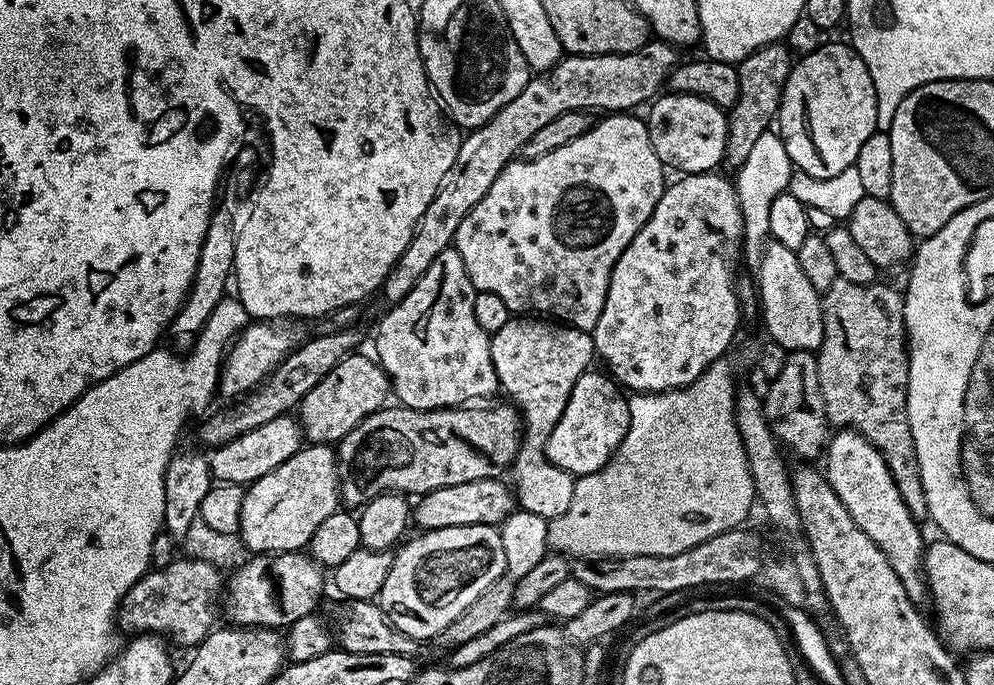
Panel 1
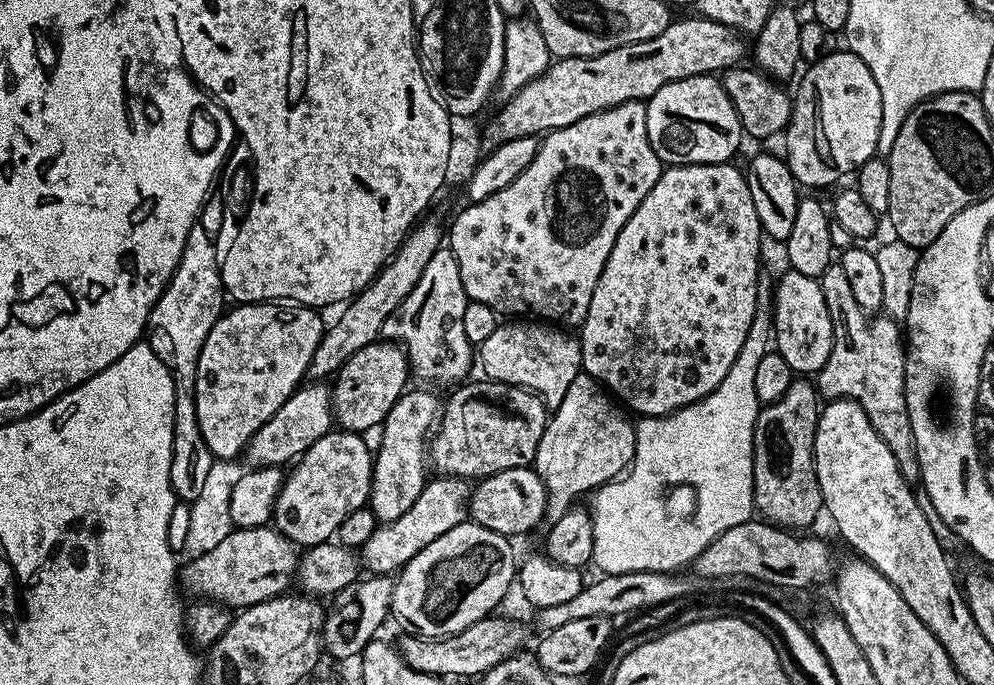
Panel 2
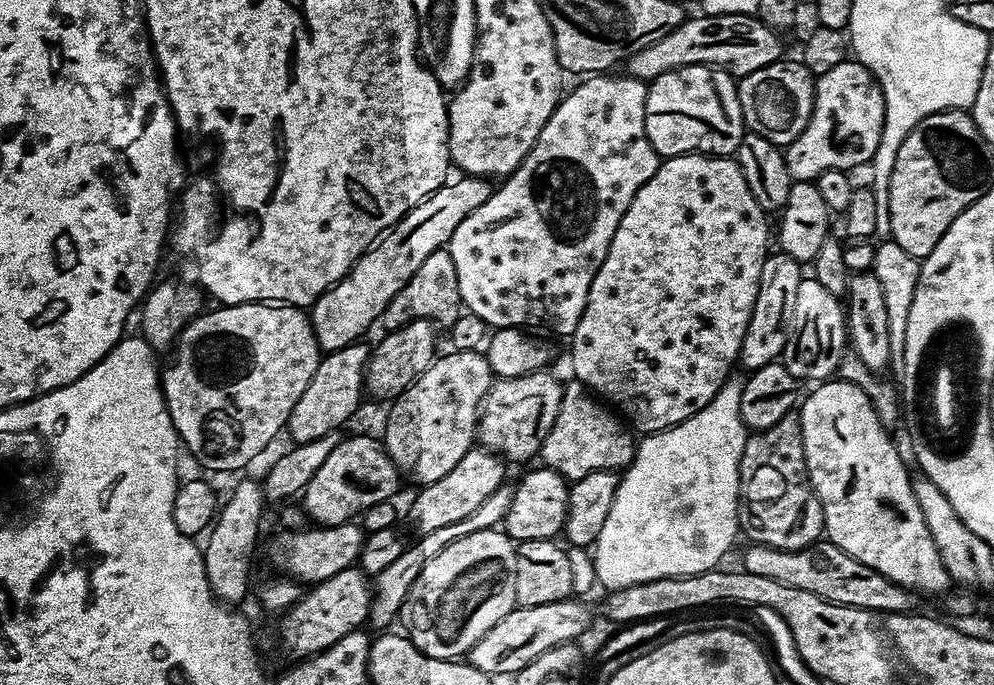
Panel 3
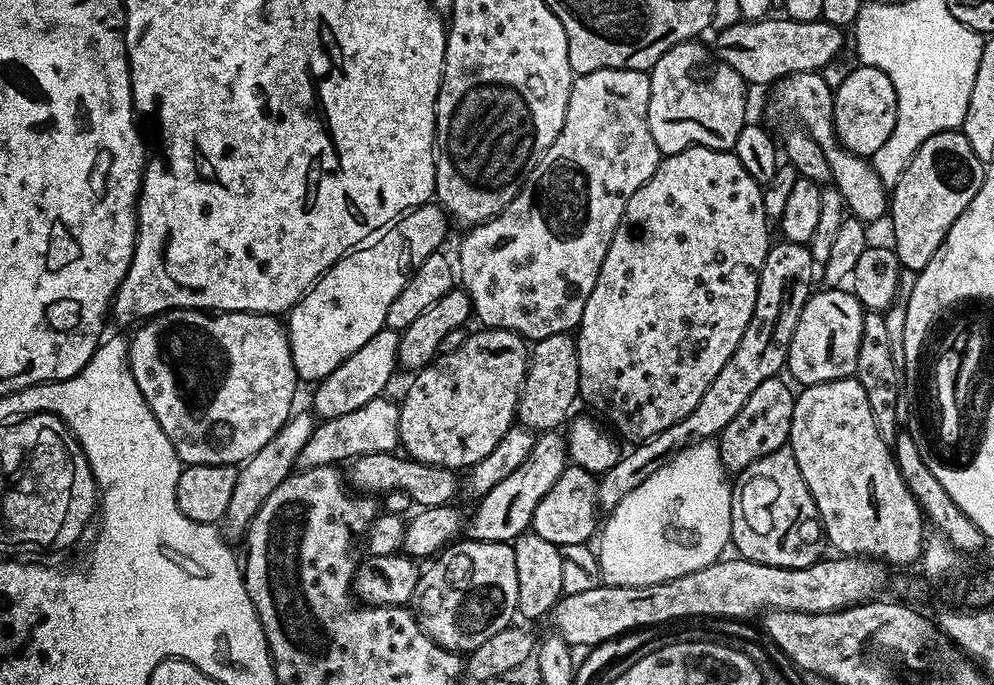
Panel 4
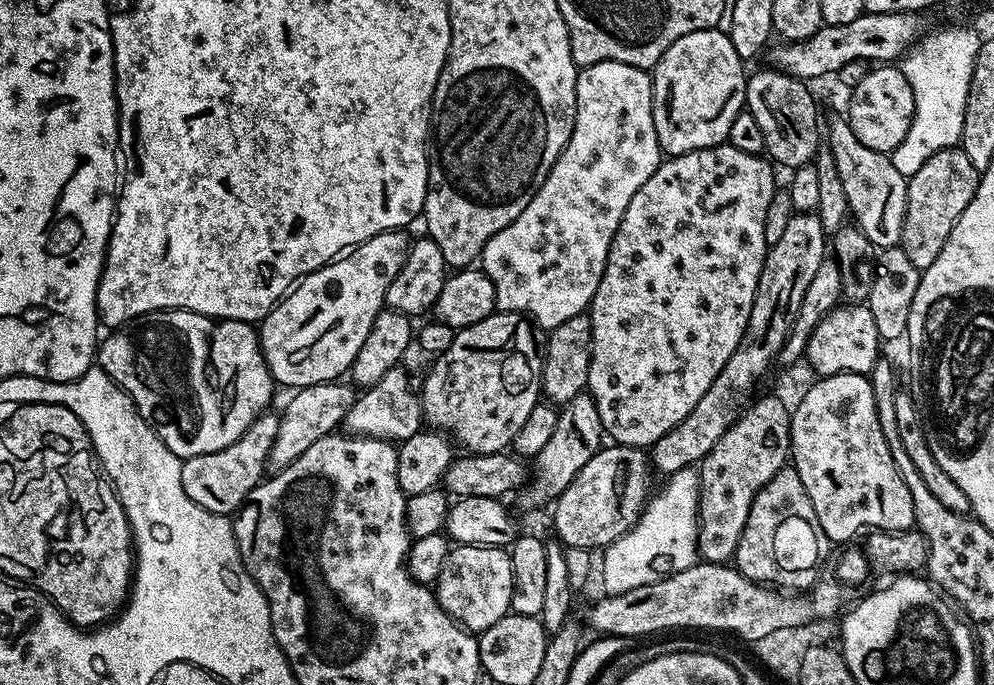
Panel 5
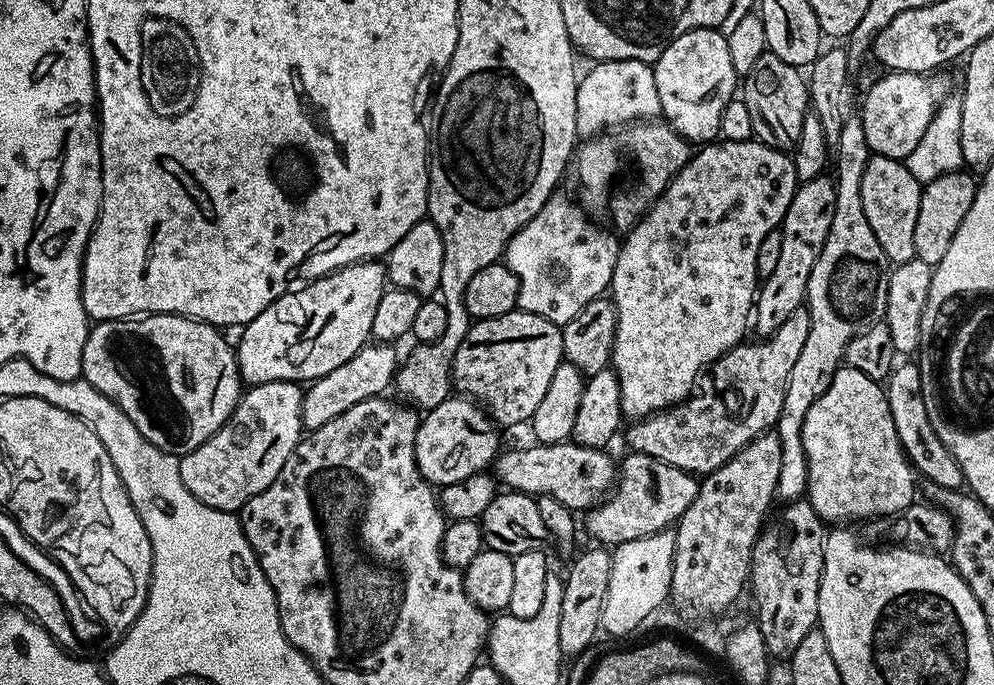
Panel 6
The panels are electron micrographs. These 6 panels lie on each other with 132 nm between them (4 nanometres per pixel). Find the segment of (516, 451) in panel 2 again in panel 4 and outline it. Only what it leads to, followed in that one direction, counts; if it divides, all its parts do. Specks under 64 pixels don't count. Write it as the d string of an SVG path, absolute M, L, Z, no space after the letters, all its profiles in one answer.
M563 332L550 334L550 338L535 341L528 358L528 373L520 393L520 405L516 407L519 423L539 434L559 429L569 419L571 410L578 404L580 371L575 335Z

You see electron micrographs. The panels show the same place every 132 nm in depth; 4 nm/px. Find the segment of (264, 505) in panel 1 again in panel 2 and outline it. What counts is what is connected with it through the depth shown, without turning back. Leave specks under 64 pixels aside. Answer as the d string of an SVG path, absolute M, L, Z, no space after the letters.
M330 431L291 465L276 503L274 527L277 532L305 549L327 544L346 517L368 504L374 452L364 440L367 439L358 432Z

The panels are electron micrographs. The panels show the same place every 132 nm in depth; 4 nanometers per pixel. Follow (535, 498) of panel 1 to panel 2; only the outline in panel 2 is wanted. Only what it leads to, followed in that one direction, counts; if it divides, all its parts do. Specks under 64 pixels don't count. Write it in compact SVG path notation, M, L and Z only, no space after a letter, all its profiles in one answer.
M500 322L497 323L494 334L486 338L478 346L478 364L484 367L483 375L489 380L497 380L503 384L513 384L519 388L526 388L530 392L535 392L544 402L545 408L555 410L562 405L562 398L566 395L566 390L570 387L570 382L574 381L576 375L582 372L580 363L582 354L580 353L580 341L571 331L560 326L553 326L548 322Z

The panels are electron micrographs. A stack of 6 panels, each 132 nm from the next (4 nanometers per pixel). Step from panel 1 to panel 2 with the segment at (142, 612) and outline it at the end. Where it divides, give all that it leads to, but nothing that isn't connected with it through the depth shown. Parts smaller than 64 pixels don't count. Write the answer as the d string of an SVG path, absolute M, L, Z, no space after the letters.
M272 526L233 527L232 532L214 546L214 550L206 550L206 554L193 556L187 562L189 564L185 568L183 565L178 572L185 593L188 591L192 598L214 600L229 610L243 610L258 602L283 596L291 589L288 587L293 587L298 548Z

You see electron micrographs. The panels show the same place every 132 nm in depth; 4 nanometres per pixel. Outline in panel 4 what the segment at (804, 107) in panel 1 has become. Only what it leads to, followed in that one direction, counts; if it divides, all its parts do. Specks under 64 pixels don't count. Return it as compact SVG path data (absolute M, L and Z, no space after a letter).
M859 66L834 90L834 126L836 139L855 156L871 158L890 138L898 118L898 94L894 82L882 70Z

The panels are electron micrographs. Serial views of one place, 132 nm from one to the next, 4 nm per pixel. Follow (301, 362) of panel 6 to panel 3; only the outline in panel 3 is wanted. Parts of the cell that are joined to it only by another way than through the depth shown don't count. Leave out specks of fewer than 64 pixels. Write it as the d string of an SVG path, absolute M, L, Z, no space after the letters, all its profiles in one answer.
M464 174L459 178L461 180L454 181L455 179L453 179L451 182L445 182L434 194L430 194L425 200L415 204L393 228L389 228L379 240L373 243L367 252L362 253L357 258L356 265L337 284L327 288L311 304L312 330L316 335L317 344L325 353L336 352L339 348L345 348L348 344L357 343L363 337L360 335L375 320L377 323L383 317L388 308L388 303L395 298L398 290L402 290L402 286L408 284L408 279L416 273L418 266L422 266L422 262L426 262L426 258L430 258L430 254L434 254L434 250L447 245L448 240L454 234L454 230L458 230L458 222L462 222L462 218L466 218L466 214L478 210L478 206L482 206L482 202L486 202L486 198L492 196L493 185L488 185L491 183L485 177Z

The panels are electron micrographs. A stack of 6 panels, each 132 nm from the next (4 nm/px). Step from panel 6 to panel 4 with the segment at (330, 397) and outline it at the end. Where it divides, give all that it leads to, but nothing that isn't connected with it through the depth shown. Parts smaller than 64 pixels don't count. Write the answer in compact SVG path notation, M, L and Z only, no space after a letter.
M308 410L299 412L288 417L288 421L278 430L278 434L274 434L274 438L270 438L270 442L266 442L266 446L262 446L258 454L239 465L234 482L234 495L230 497L230 506L226 506L226 514L222 521L223 531L229 537L243 537L247 533L248 523L254 518L254 514L258 514L262 502L266 502L271 492L287 476L291 476L296 468L298 454L302 454L302 446L306 446L306 438L310 438L314 427L313 413Z

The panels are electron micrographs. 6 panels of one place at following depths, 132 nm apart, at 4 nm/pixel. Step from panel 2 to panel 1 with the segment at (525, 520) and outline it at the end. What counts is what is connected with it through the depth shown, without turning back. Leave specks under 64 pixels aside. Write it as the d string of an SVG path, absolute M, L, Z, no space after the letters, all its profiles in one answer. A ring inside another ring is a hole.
M503 479L462 482L458 486L446 486L442 490L423 493L414 504L414 524L417 529L429 532L446 526L474 526L490 524L500 526L517 510L516 493ZM504 483L504 484L503 484Z

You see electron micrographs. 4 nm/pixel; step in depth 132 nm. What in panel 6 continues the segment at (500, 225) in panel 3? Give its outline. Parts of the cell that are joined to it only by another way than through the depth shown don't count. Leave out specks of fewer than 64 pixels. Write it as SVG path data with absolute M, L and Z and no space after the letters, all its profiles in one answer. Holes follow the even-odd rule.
M606 60L591 65L588 73L579 77L576 86L576 130L581 137L591 138L605 130L633 122L652 122L661 115L658 102L658 86L654 82L652 64L637 60ZM553 194L542 210L538 210L538 214L534 214L526 226L514 233L504 248L502 260L510 270L514 270L514 278L518 278L516 308L563 326L570 322L570 318L574 318L574 314L581 312L590 302L601 299L609 291L621 241L607 227L599 228L597 221L573 197L571 200L568 196L560 195Z

